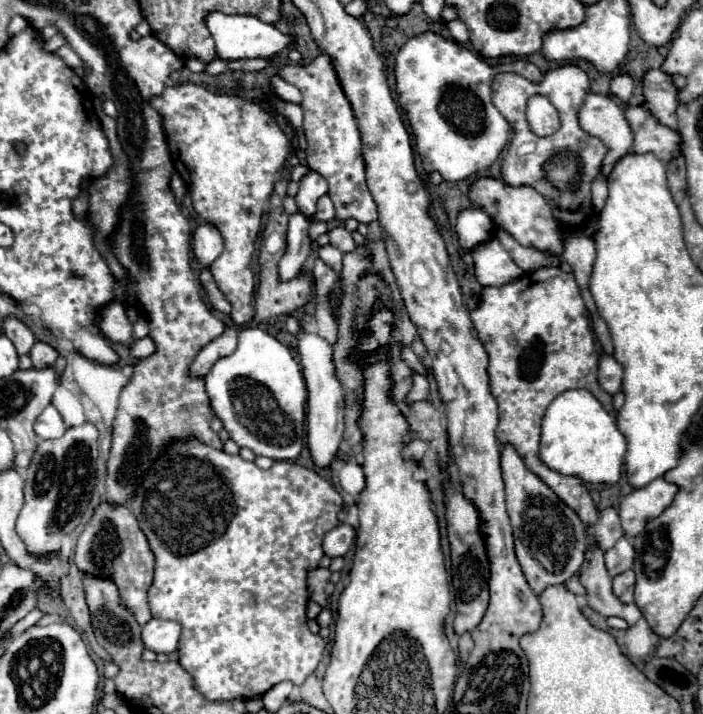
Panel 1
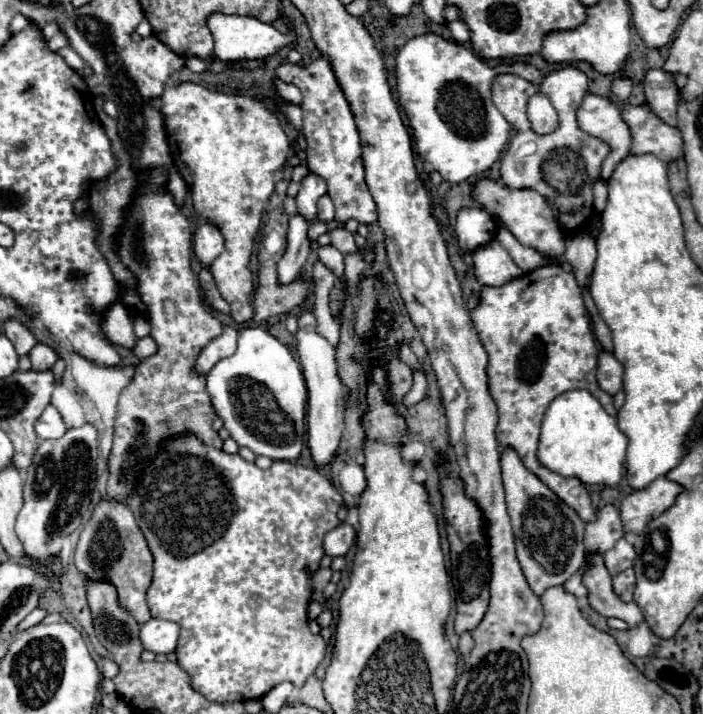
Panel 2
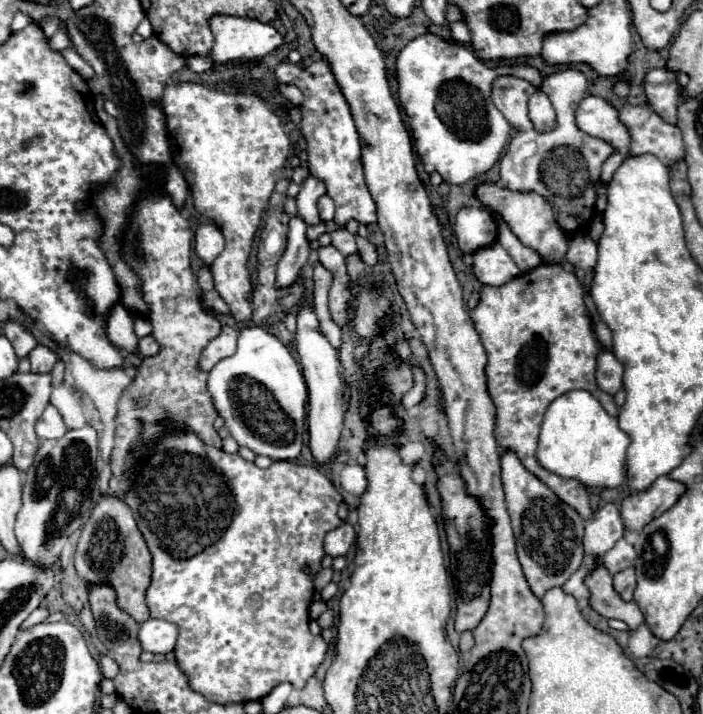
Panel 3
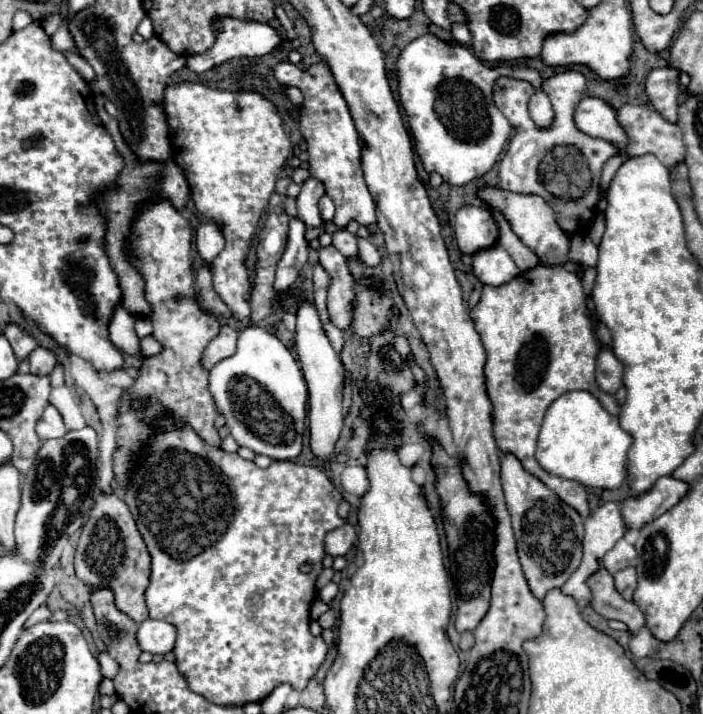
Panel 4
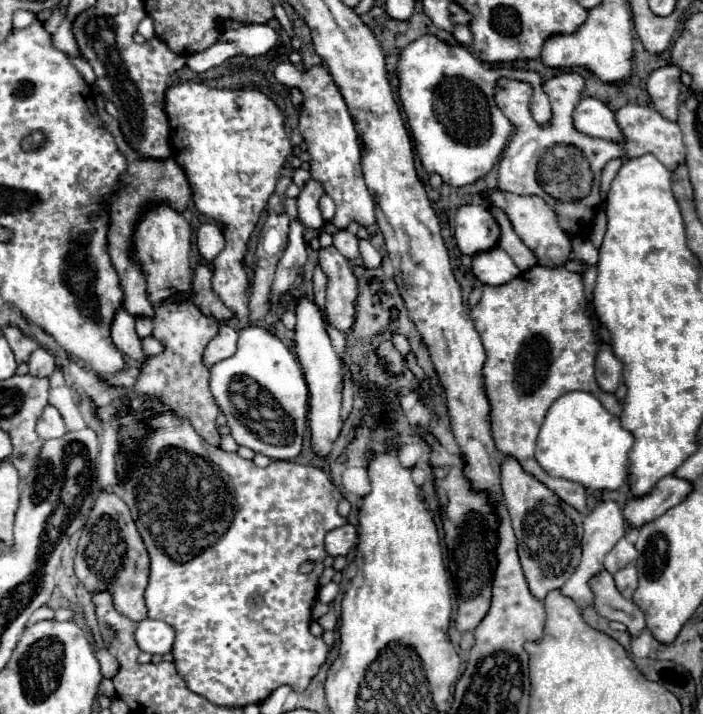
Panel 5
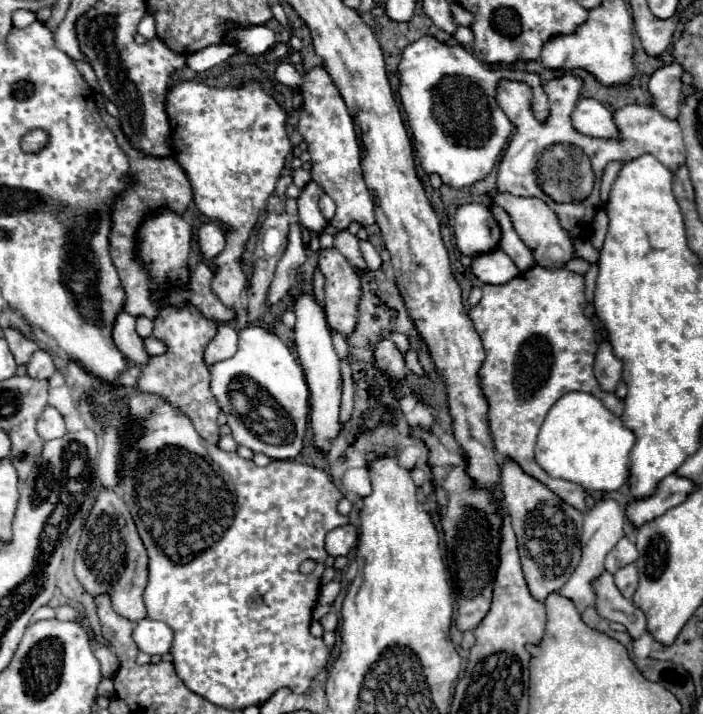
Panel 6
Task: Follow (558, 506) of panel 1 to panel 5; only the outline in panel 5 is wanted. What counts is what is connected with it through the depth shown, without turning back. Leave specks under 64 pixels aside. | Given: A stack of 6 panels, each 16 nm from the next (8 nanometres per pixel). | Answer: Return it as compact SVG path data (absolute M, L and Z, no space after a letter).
M504 456L502 460L502 492L504 504L512 516L512 528L518 540L518 554L526 582L530 592L538 600L544 600L550 590L562 588L580 564L580 536L584 532L584 518L578 510L564 504L540 480L528 474L514 456Z

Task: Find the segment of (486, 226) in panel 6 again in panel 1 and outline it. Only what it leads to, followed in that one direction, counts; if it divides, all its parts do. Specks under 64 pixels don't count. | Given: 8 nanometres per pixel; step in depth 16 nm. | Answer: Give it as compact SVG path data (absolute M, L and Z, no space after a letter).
M464 210L458 214L456 232L460 238L460 246L464 250L472 250L474 246L490 240L496 228L492 218L484 210Z

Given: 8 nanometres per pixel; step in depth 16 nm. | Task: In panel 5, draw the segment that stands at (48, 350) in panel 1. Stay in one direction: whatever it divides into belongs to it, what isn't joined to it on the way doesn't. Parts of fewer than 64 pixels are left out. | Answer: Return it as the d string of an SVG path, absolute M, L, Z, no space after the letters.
M44 348L34 350L28 364L30 364L30 374L32 376L50 376L54 372L54 368L56 368L54 356Z

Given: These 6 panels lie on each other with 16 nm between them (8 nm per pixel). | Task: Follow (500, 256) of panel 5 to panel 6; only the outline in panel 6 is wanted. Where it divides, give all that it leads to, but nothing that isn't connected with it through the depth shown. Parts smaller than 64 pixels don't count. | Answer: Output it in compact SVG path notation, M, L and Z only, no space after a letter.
M502 248L474 256L472 272L484 284L506 284L520 274L516 264Z

